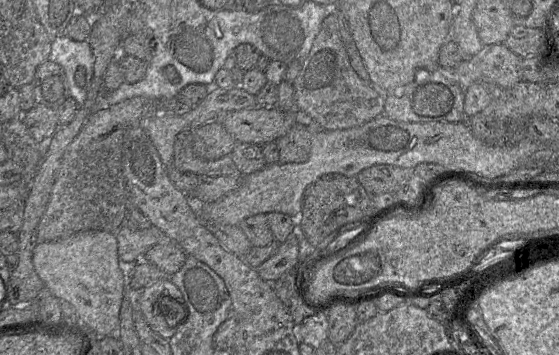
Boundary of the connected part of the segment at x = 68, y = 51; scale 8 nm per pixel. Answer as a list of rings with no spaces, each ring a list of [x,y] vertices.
[[[65,34],[54,38],[48,60],[64,69],[70,96],[82,105],[94,73],[94,55],[88,40],[74,41]]]

